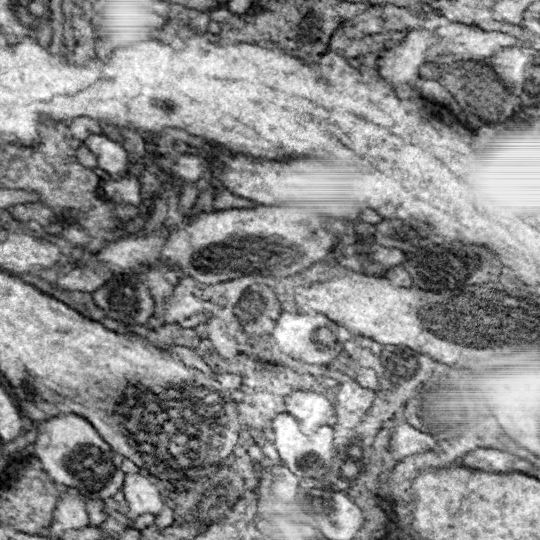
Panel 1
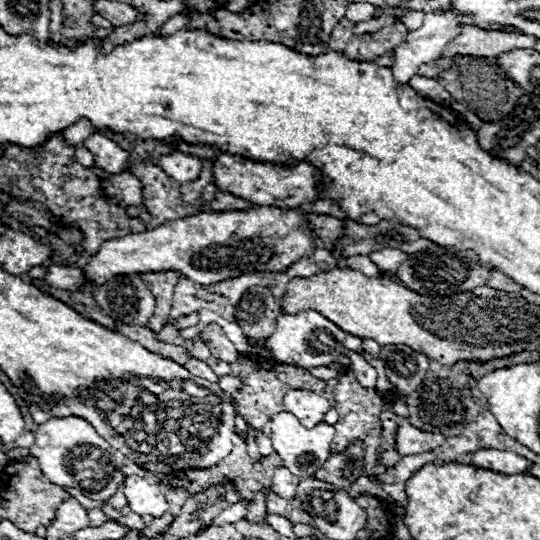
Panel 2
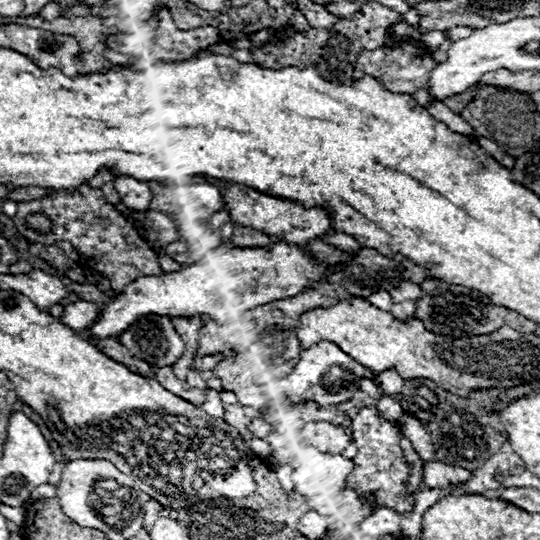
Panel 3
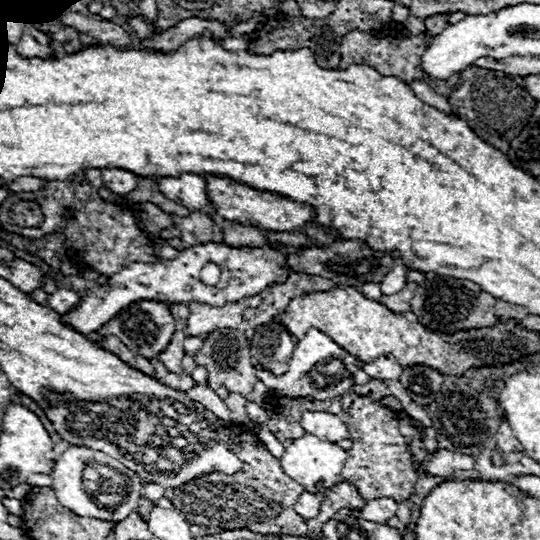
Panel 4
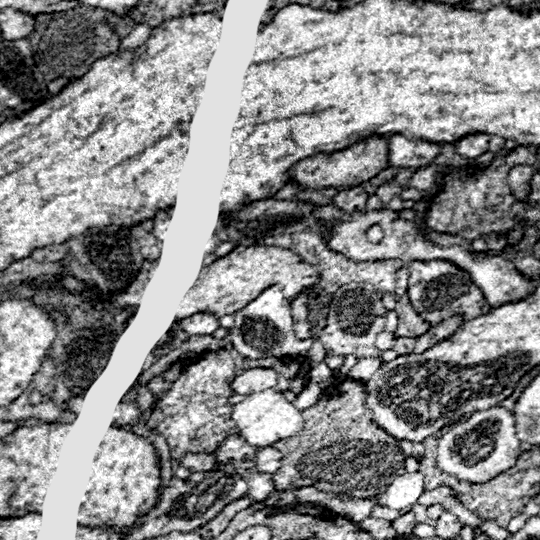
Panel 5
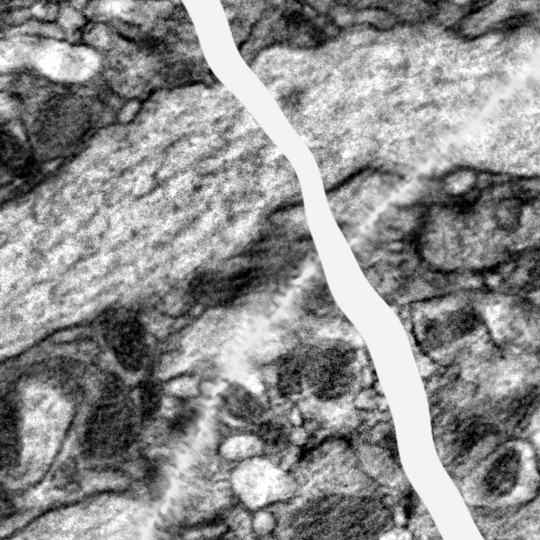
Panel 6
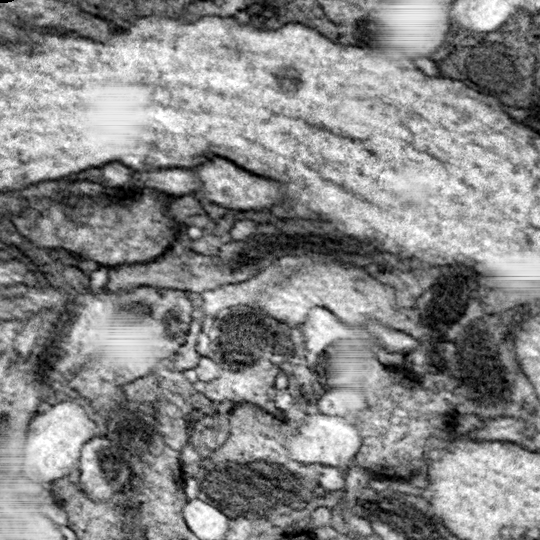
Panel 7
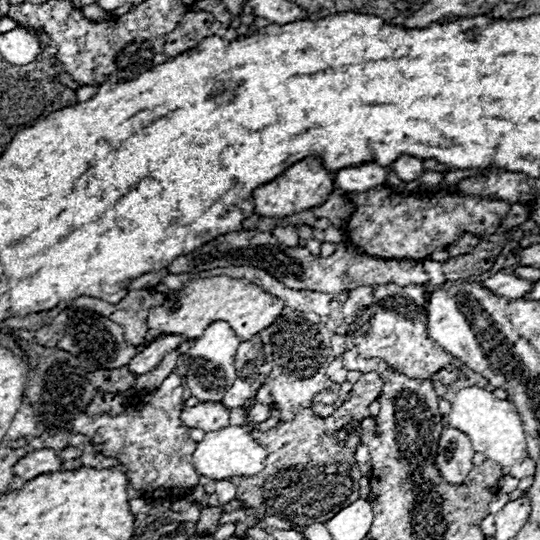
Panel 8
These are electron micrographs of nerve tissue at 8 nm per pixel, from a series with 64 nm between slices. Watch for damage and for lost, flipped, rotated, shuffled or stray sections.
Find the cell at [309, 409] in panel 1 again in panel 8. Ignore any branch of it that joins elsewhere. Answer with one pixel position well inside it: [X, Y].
[210, 416]

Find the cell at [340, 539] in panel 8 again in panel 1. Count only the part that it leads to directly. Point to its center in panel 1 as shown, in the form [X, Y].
[143, 498]

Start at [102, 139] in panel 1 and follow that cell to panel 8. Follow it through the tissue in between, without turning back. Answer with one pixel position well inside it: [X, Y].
[408, 169]

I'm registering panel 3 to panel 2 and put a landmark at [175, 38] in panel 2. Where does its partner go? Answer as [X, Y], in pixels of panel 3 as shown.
[202, 70]

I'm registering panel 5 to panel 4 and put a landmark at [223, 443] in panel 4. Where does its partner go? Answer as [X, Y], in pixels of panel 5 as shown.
[355, 404]

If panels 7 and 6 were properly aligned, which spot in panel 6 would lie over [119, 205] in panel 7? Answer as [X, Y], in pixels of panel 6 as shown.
[464, 212]

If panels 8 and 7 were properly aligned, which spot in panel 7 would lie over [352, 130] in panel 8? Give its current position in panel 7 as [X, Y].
[164, 131]

